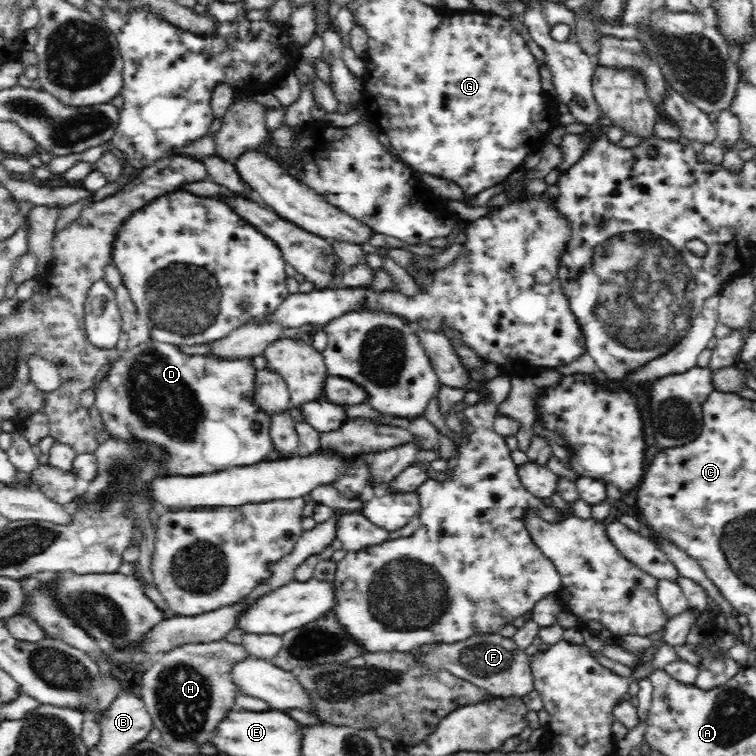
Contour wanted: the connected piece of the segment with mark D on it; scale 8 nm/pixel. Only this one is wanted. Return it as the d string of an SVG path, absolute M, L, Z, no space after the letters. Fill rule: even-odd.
M152 340L152 360L150 356L146 356L142 360L141 353L131 365L127 378L116 374L116 370L110 370L104 377L102 382L96 387L95 405L98 407L102 422L106 429L108 429L110 436L119 436L119 438L126 439L144 439L150 443L160 442L162 446L168 448L168 453L172 458L168 458L166 462L166 472L172 470L172 474L208 474L208 472L216 472L216 470L224 470L228 466L250 466L262 462L268 458L268 454L273 450L270 442L270 435L268 435L268 426L270 415L264 414L257 406L251 402L251 388L253 387L253 374L257 369L252 365L252 359L242 358L242 360L216 360L213 356L188 356L182 354L176 346L170 346L168 343L161 343ZM254 426L260 426L260 430L256 432Z

